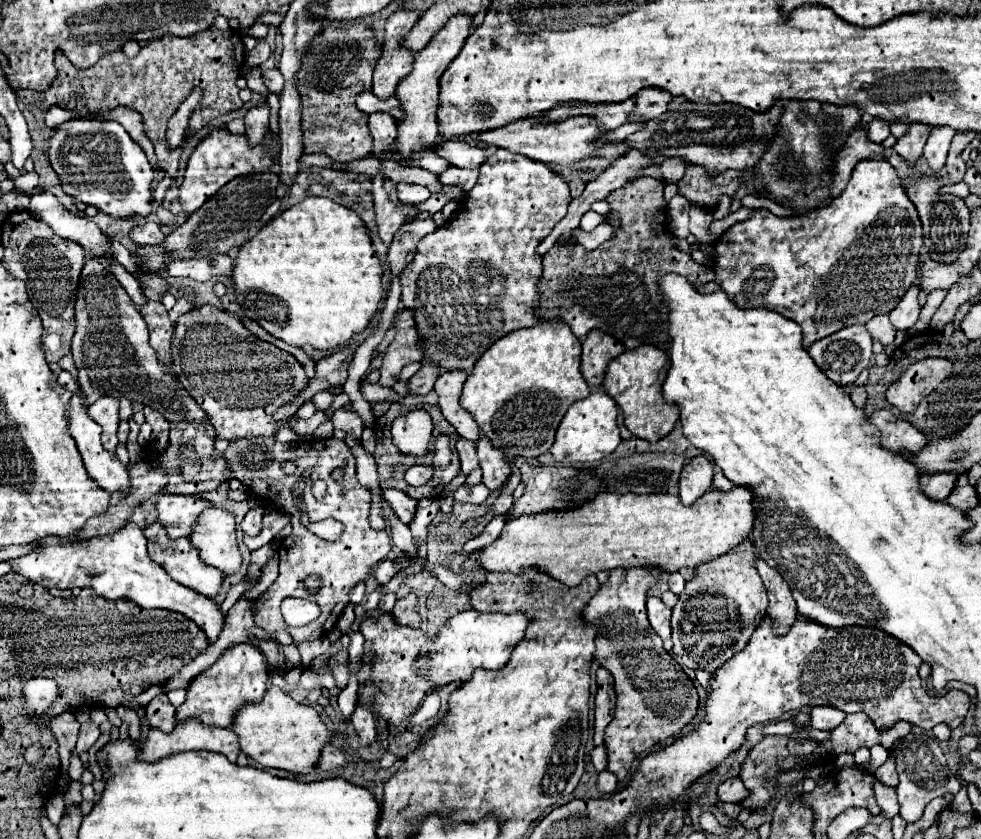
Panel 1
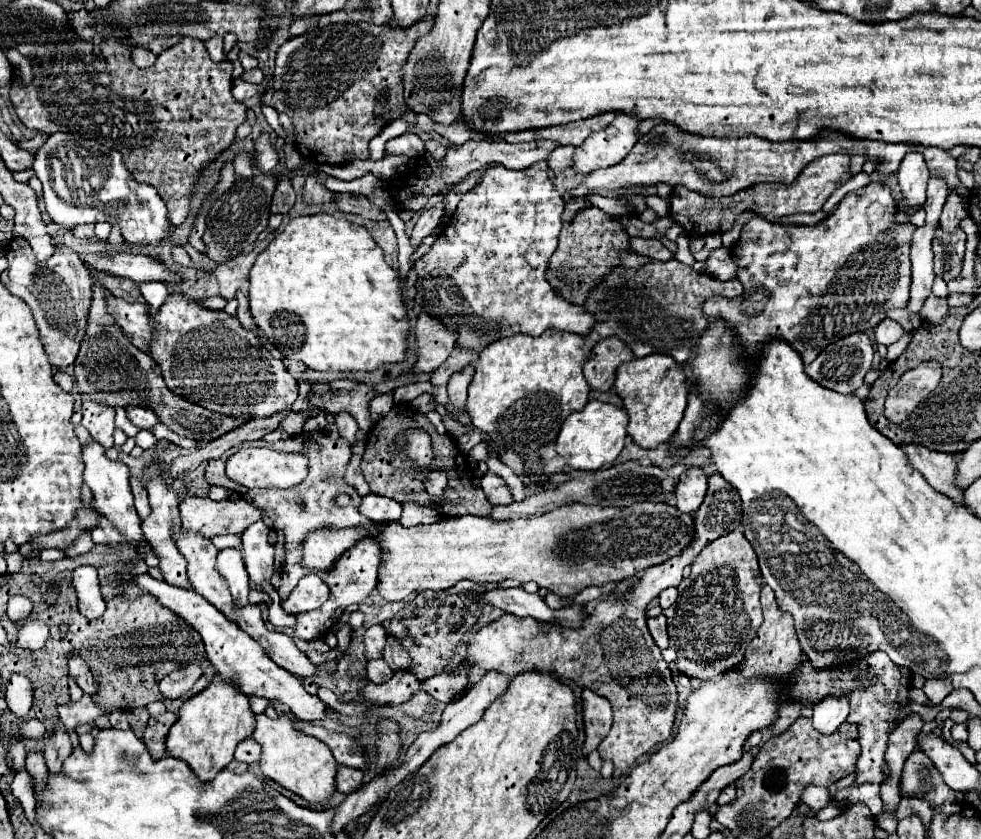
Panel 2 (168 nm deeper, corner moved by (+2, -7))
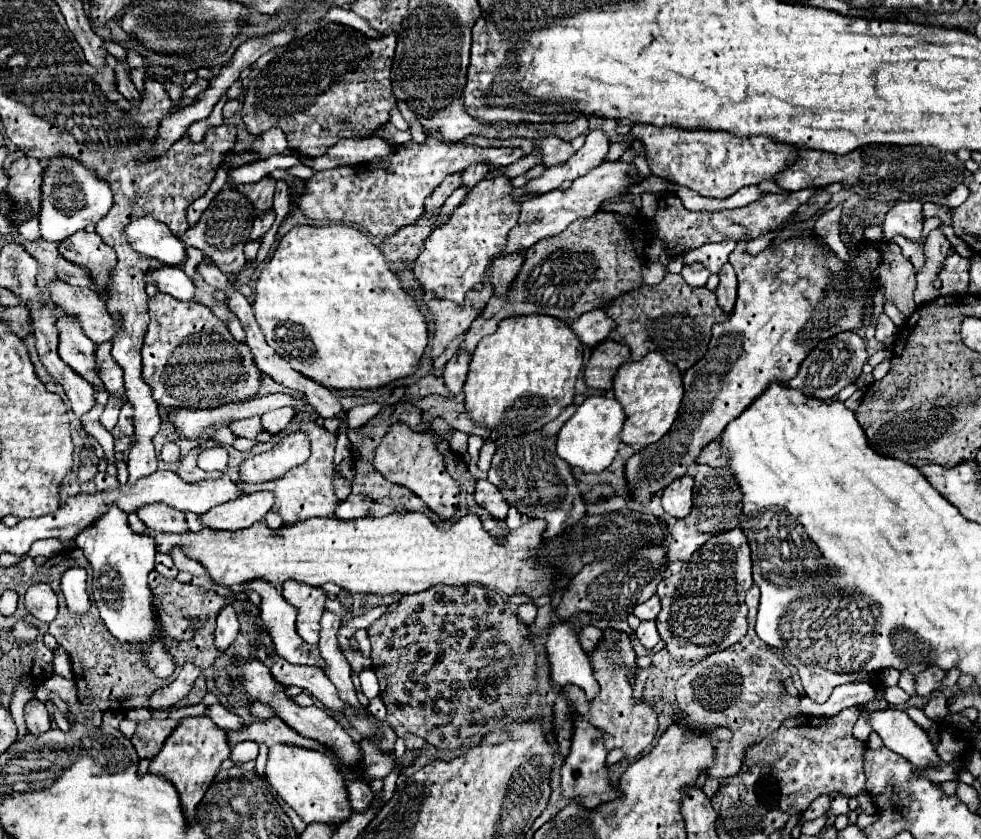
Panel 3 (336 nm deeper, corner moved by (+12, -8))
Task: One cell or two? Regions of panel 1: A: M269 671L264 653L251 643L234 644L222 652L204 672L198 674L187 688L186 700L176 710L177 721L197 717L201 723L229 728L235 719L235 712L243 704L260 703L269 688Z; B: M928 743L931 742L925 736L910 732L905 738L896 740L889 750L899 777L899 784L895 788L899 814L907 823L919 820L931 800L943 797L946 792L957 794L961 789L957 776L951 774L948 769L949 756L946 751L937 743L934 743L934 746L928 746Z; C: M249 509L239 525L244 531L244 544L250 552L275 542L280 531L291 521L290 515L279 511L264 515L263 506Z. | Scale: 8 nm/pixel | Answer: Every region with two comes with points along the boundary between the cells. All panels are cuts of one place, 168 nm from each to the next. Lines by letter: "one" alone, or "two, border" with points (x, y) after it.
A: one
B: one
C: two, border (265, 515), (261, 520), (262, 527), (256, 535), (248, 536), (244, 534)

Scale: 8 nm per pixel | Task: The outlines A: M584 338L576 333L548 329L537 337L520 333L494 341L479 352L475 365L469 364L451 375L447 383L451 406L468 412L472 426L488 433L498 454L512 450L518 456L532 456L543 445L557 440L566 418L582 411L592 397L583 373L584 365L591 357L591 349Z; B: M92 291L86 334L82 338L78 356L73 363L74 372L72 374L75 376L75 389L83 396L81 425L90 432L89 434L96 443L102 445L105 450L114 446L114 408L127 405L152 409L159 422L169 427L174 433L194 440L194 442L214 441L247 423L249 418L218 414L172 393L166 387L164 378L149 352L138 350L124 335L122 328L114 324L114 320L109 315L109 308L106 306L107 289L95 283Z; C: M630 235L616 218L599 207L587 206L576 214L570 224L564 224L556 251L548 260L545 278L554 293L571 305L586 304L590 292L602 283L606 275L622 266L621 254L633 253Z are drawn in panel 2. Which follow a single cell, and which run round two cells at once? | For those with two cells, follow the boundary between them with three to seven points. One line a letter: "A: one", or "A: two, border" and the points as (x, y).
A: two, border (474, 365), (474, 374), (467, 388), (467, 397), (464, 403), (465, 409)
B: two, border (83, 397), (87, 396), (113, 408)
C: one

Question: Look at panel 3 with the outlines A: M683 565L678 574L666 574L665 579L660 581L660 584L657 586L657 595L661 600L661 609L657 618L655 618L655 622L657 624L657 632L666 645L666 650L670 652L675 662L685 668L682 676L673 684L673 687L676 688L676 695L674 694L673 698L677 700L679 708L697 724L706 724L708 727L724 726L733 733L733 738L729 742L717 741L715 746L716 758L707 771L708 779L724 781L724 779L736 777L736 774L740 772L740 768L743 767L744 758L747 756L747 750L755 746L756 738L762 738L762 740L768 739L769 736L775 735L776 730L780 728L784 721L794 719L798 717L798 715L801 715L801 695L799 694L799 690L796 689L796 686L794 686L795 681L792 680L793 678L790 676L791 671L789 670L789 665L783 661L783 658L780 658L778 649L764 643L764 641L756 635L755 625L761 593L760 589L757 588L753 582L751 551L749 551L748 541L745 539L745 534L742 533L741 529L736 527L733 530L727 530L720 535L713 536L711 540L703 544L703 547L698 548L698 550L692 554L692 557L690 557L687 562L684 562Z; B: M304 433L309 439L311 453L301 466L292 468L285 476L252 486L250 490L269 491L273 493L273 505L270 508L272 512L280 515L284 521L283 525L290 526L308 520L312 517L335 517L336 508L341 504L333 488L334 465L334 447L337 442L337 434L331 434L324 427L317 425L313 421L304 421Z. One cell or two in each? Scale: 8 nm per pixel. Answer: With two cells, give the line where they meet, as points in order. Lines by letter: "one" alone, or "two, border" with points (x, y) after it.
A: two, border (753, 585), (744, 597), (747, 606), (746, 632), (730, 647), (714, 651), (685, 668)
B: one

